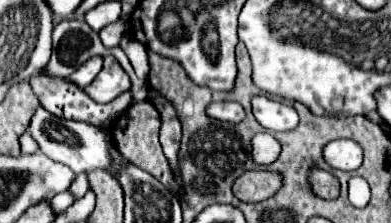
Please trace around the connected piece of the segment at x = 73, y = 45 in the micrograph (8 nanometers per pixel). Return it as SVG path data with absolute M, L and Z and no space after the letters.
M65 18L65 20L61 20L61 22L55 26L55 30L53 30L53 56L51 56L45 72L47 72L49 76L69 76L69 74L73 74L85 60L89 60L91 56L103 56L103 58L105 58L105 56L108 55L114 56L130 77L132 84L131 91L133 94L133 102L130 106L146 100L148 98L146 82L137 78L123 50L119 46L112 49L105 48L105 46L101 44L101 40L99 40L99 34L97 34L95 30L91 30L85 20L77 20L77 18L71 18L71 20L69 20L69 18Z

